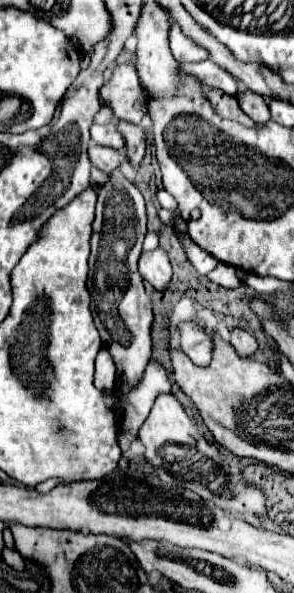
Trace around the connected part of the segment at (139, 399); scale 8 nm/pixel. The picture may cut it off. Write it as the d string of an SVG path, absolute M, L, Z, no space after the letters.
M151 359L147 369L145 369L145 373L143 373L143 377L141 377L141 381L121 397L121 401L119 401L119 405L121 405L119 423L123 423L123 421L135 423L135 427L137 427L137 429L133 429L135 431L135 439L137 439L139 429L141 429L143 421L147 419L155 399L161 393L173 395L171 385L173 383L169 379L169 371L161 363Z

